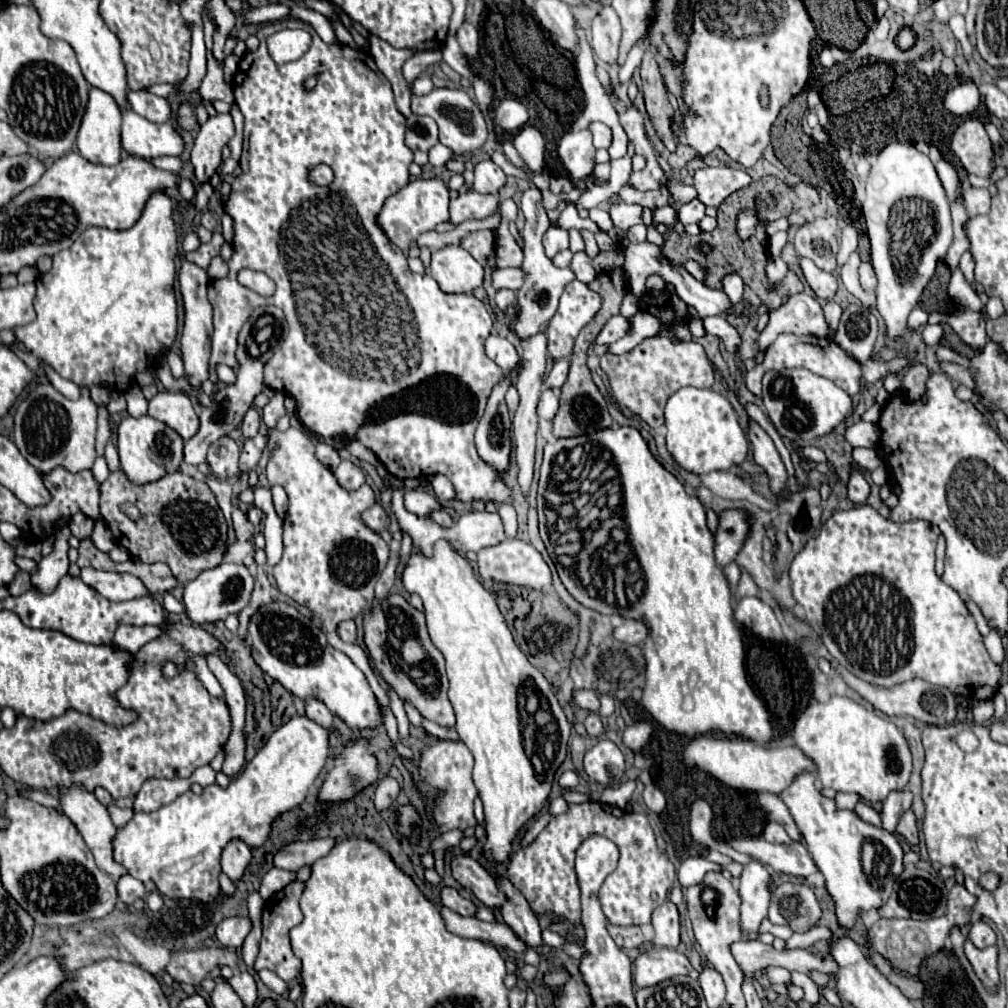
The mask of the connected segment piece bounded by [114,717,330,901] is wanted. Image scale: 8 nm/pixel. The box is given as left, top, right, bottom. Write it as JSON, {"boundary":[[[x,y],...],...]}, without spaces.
{"boundary":[[[292,717],[286,725],[276,729],[266,745],[256,753],[256,757],[246,765],[246,769],[230,783],[228,789],[218,787],[216,783],[206,787],[202,795],[192,791],[182,793],[168,805],[162,805],[158,811],[142,813],[134,811],[134,817],[116,829],[114,835],[114,861],[120,863],[132,877],[140,881],[152,879],[158,891],[170,899],[196,899],[196,901],[212,901],[218,891],[218,875],[220,875],[220,853],[226,843],[234,837],[240,837],[250,847],[260,847],[270,833],[272,821],[284,813],[300,805],[324,769],[328,757],[328,739],[330,733],[316,725],[308,717]]]}

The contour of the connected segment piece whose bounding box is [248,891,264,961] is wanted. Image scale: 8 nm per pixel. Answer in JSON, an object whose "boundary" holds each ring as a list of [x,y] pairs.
{"boundary":[[[254,891],[248,897],[248,917],[250,917],[252,925],[254,925],[254,961],[258,957],[258,941],[260,941],[260,933],[262,933],[262,923],[260,923],[262,907],[264,907],[264,899],[258,895],[258,891]]]}

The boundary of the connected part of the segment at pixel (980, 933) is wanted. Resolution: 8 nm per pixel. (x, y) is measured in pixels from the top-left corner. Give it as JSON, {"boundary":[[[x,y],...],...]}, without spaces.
{"boundary":[[[978,919],[978,921],[972,925],[968,937],[970,937],[972,943],[974,943],[976,947],[980,947],[980,949],[996,943],[996,933],[994,933],[994,929],[992,929],[988,923],[984,923],[982,919]]]}

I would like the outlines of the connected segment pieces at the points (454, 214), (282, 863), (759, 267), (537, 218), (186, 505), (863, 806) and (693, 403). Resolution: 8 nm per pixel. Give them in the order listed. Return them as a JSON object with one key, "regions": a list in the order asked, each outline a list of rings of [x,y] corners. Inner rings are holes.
{"regions":[[[[470,191],[466,195],[458,195],[450,201],[450,223],[460,225],[468,219],[486,219],[494,213],[498,203],[498,195],[480,195]]],[[[314,839],[314,841],[298,841],[290,843],[284,849],[280,849],[274,857],[274,867],[286,869],[296,873],[302,865],[312,865],[320,857],[328,855],[330,849],[334,847],[334,839]]],[[[754,183],[750,187],[744,187],[742,191],[736,191],[734,195],[730,195],[730,199],[726,199],[726,203],[722,203],[722,207],[718,207],[718,243],[714,243],[716,251],[702,259],[702,269],[706,271],[706,279],[704,279],[704,285],[710,287],[710,289],[722,289],[722,277],[728,275],[728,273],[738,273],[742,277],[742,281],[762,299],[762,303],[768,307],[768,309],[778,309],[782,305],[782,295],[794,295],[794,293],[800,293],[802,291],[802,283],[800,279],[790,271],[788,277],[784,279],[784,283],[780,283],[778,287],[772,287],[768,277],[766,277],[766,263],[768,263],[768,237],[764,233],[764,229],[760,229],[756,233],[756,237],[752,237],[750,241],[740,241],[738,235],[736,235],[736,215],[738,211],[742,209],[748,209],[748,207],[756,207],[756,199],[760,197],[760,191],[776,191],[776,197],[782,197],[782,213],[788,211],[788,207],[792,205],[792,209],[800,209],[800,207],[808,207],[808,205],[814,205],[820,201],[820,195],[818,191],[814,191],[812,187],[808,187],[806,183],[802,183],[800,187],[792,187],[788,189],[784,183]],[[794,195],[794,197],[792,197]]],[[[530,187],[522,193],[522,203],[520,209],[524,213],[524,229],[522,229],[522,239],[524,239],[524,263],[522,269],[526,273],[526,281],[522,285],[522,289],[518,291],[518,319],[516,323],[510,327],[512,335],[518,339],[526,339],[532,337],[540,331],[546,329],[548,321],[552,319],[556,307],[558,307],[558,299],[566,287],[566,283],[570,283],[576,275],[574,271],[567,268],[558,268],[552,265],[552,261],[544,255],[544,247],[542,247],[542,235],[546,233],[546,229],[550,227],[550,219],[546,215],[546,209],[542,205],[542,195],[536,187]]],[[[122,471],[110,473],[110,477],[100,483],[100,515],[104,517],[106,525],[110,527],[116,543],[120,543],[128,553],[142,563],[166,563],[176,577],[178,583],[188,583],[190,579],[196,579],[202,571],[210,567],[218,567],[222,563],[224,551],[228,547],[228,525],[224,521],[224,515],[216,503],[214,493],[206,487],[206,483],[196,481],[184,473],[172,473],[156,483],[144,483],[144,485],[134,485],[126,479]],[[132,503],[142,511],[142,517],[138,521],[128,521],[128,517],[122,513],[122,505]]],[[[860,801],[854,811],[856,811],[856,813],[860,815],[860,819],[864,819],[866,823],[872,823],[872,825],[880,825],[880,823],[882,823],[880,813],[878,813],[870,803],[866,803],[866,801]]],[[[682,387],[666,403],[666,447],[674,461],[690,473],[708,473],[740,465],[748,455],[748,439],[730,401],[714,389]]]]}

